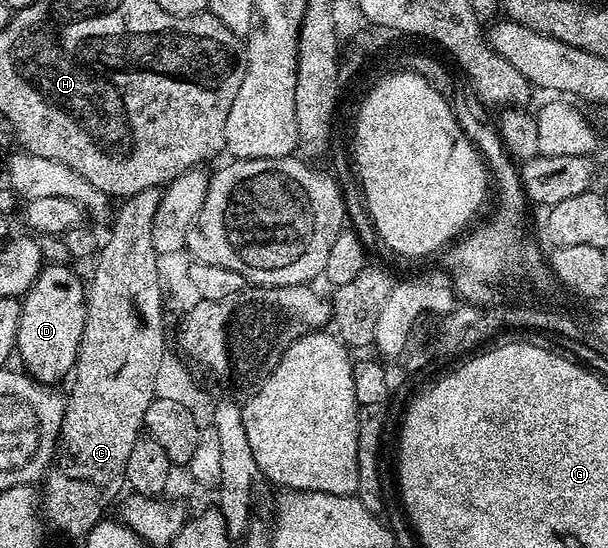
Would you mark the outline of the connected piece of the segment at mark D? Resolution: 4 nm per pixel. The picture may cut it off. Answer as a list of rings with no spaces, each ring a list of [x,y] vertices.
[[[47,263],[38,277],[34,279],[34,285],[21,297],[22,313],[20,314],[20,326],[18,327],[18,343],[16,345],[17,359],[22,359],[21,367],[29,375],[33,376],[40,384],[57,385],[57,380],[62,380],[74,371],[74,363],[78,360],[80,350],[80,338],[84,334],[84,322],[86,321],[86,289],[87,285],[70,269],[69,263]]]

